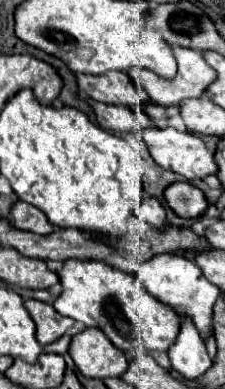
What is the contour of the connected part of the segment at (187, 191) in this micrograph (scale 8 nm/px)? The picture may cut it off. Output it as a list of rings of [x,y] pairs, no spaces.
[[[173,182],[163,192],[167,206],[181,218],[199,218],[207,210],[205,194],[189,182]]]

